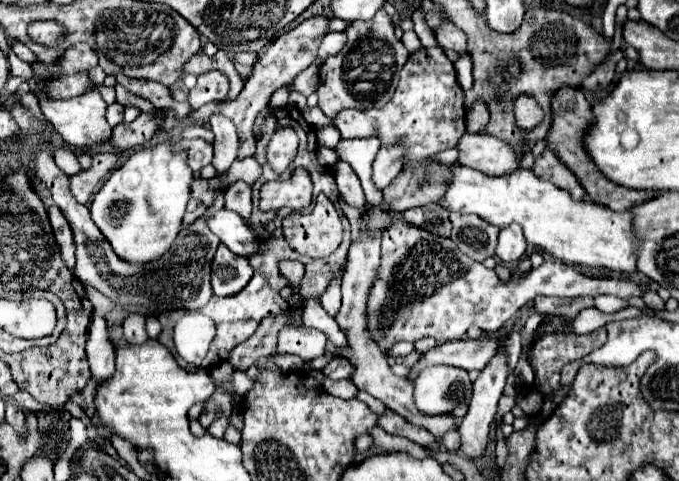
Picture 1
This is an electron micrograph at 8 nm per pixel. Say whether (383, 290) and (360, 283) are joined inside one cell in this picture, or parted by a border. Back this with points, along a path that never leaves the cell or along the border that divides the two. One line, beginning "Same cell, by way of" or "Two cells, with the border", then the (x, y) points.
Two cells, with the border (382, 233), (381, 265), (379, 266), (374, 286), (371, 286), (367, 302), (367, 330), (371, 333), (371, 338), (375, 341), (375, 344), (379, 345)

